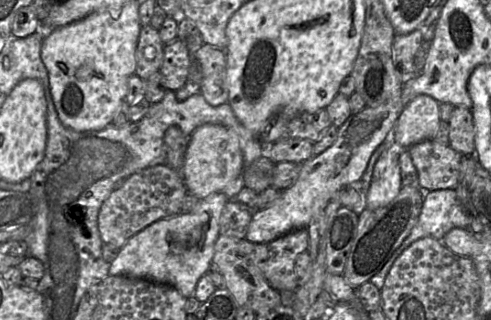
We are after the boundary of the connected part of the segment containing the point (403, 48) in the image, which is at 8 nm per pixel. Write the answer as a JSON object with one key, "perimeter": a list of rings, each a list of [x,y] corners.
{"perimeter":[[[421,29],[405,35],[396,34],[393,41],[393,62],[402,83],[416,78],[415,55],[423,41]]]}

